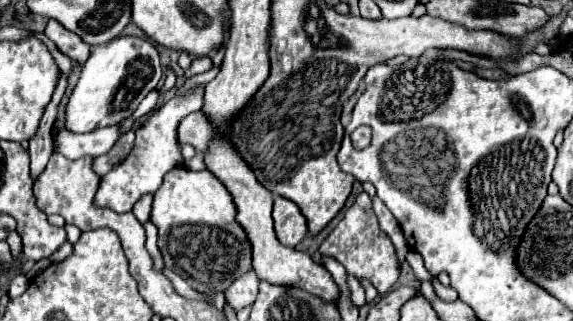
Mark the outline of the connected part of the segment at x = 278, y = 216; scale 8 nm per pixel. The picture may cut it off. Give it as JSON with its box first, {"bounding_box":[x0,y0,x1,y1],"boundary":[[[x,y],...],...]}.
{"bounding_box":[274,197,308,247],"boundary":[[[276,197],[274,199],[274,231],[276,237],[282,245],[288,247],[296,247],[308,233],[306,229],[306,219],[300,213],[298,205],[284,199],[284,197]]]}

